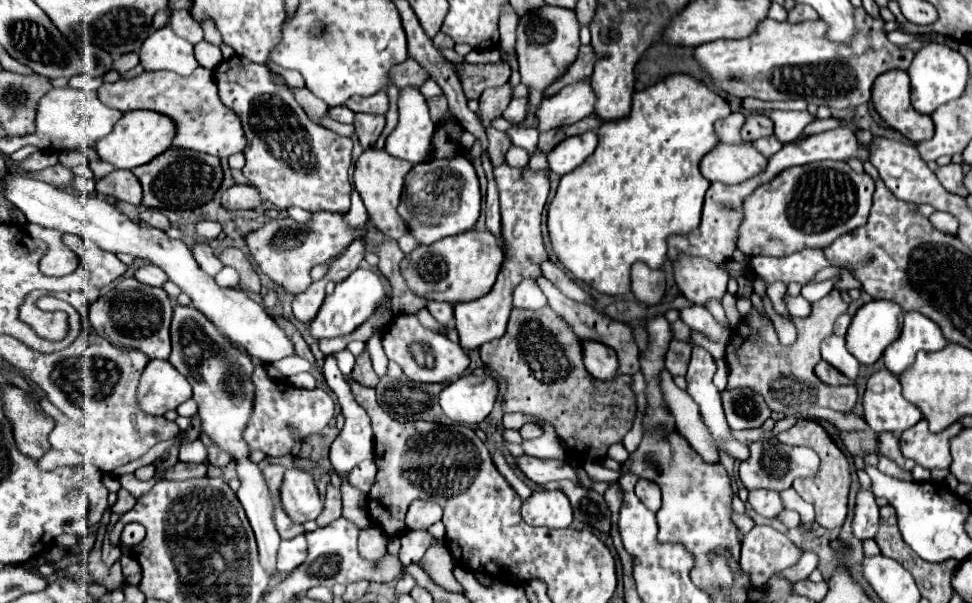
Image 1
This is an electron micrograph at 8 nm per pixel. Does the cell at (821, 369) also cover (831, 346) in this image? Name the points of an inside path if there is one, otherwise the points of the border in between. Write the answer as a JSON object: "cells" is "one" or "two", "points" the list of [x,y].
{"cells":"two","points":[[821,360],[828,361],[830,365],[833,365],[838,371],[841,371],[842,373],[844,373],[846,377],[853,379],[855,382]]}

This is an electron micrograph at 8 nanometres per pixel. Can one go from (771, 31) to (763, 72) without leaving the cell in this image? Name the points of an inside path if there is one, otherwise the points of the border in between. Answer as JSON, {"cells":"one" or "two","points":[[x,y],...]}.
{"cells":"one","points":[[767,65]]}

